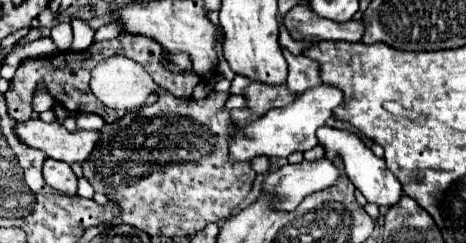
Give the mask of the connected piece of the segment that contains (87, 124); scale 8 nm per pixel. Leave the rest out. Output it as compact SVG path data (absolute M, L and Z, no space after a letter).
M76 113L76 127L86 131L100 131L104 127L104 119L94 113Z

